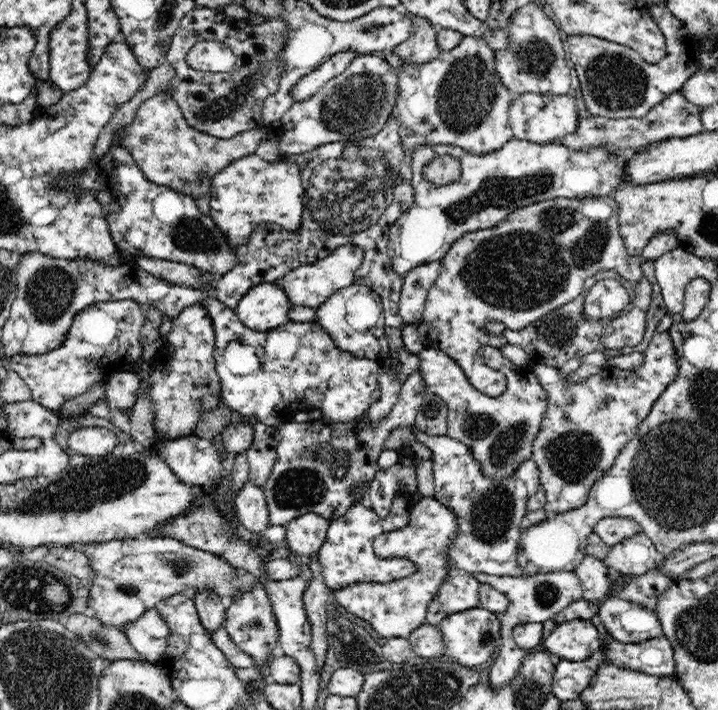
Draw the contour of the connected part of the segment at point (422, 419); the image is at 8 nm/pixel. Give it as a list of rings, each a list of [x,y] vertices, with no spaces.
[[[429,393],[418,408],[416,429],[434,436],[447,434],[447,406],[438,395]]]

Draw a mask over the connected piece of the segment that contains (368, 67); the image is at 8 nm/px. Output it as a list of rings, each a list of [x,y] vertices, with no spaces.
[[[381,54],[354,57],[345,71],[329,80],[309,99],[295,102],[274,125],[266,128],[280,155],[300,155],[333,142],[354,142],[375,136],[386,126],[399,93],[399,78]]]

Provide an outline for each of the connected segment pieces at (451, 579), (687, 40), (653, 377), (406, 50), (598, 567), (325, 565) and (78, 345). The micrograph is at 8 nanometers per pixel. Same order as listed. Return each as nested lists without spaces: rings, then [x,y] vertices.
[[[452,570],[440,584],[437,600],[446,615],[477,608],[481,582],[471,573]]]
[[[649,3],[650,15],[665,38],[665,55],[658,64],[646,62],[638,51],[590,35],[569,36],[568,54],[581,84],[590,114],[608,119],[643,118],[666,96],[679,91],[700,66],[699,40],[667,8]]]
[[[667,330],[651,338],[648,348],[643,353],[644,360],[628,375],[614,366],[607,366],[604,372],[590,375],[581,382],[569,386],[567,374],[561,369],[544,364],[530,365],[533,373],[547,395],[547,409],[541,428],[532,446],[532,460],[539,468],[540,482],[545,491],[545,510],[551,517],[556,514],[580,508],[589,497],[591,486],[604,476],[614,464],[619,452],[632,440],[638,432],[640,423],[648,416],[655,400],[666,392],[678,374],[678,363],[674,345]]]
[[[406,11],[406,15],[414,21],[414,34],[394,48],[401,64],[426,64],[434,60],[441,52],[436,42],[438,27],[427,18],[413,16],[411,12]]]
[[[586,555],[580,564],[577,564],[575,573],[580,579],[583,598],[596,603],[600,601],[612,586],[609,580],[611,568],[606,561],[598,560],[595,556]]]
[[[396,493],[389,515],[380,518],[364,500],[356,499],[340,518],[330,521],[324,542],[317,552],[322,577],[330,592],[366,581],[387,583],[416,572],[416,565],[407,558],[380,558],[373,551],[373,540],[379,534],[408,526],[412,506],[412,497],[408,493]]]
[[[132,299],[101,302],[87,306],[76,313],[72,319],[67,338],[58,348],[42,354],[20,353],[5,358],[7,367],[22,377],[24,383],[30,388],[32,398],[38,404],[44,408],[58,411],[66,401],[88,392],[90,388],[94,388],[94,384],[98,384],[97,382],[106,383],[113,374],[132,368],[132,363],[138,360],[142,354],[143,346],[140,344],[139,336],[140,328],[146,322],[145,311],[146,308]]]

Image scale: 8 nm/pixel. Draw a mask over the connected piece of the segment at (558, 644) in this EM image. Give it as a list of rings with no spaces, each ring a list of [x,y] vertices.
[[[577,619],[556,625],[542,643],[561,661],[584,661],[601,650],[601,639],[591,621]]]

